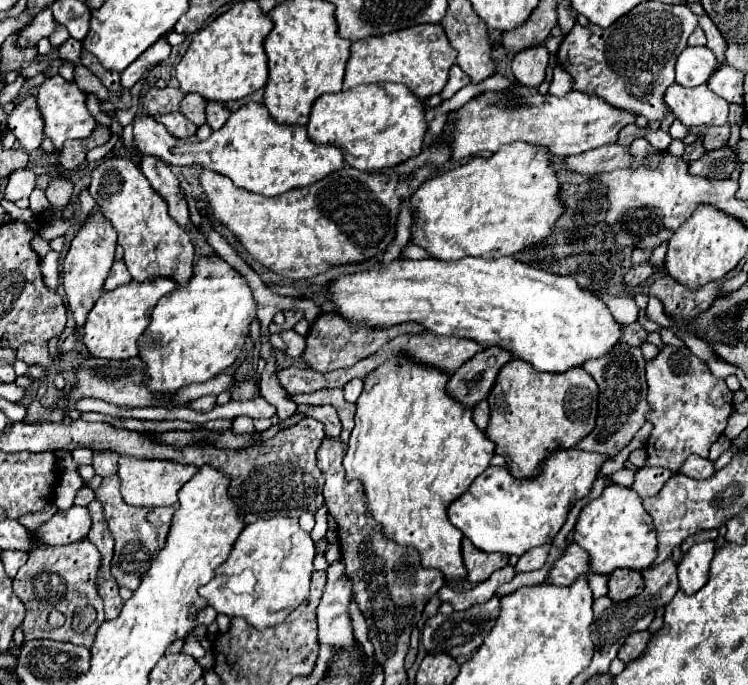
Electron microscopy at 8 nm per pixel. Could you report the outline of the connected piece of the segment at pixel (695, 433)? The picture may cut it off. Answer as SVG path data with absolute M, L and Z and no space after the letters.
M662 347L658 357L646 363L646 379L648 405L652 411L646 417L654 425L646 443L646 465L676 473L688 455L708 457L710 445L722 435L732 413L732 391L726 383L720 383L706 363L694 357L690 349L676 347Z

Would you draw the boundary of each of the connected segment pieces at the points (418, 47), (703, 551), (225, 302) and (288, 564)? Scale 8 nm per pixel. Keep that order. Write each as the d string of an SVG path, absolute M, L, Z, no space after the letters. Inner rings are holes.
M414 25L388 33L382 37L360 39L350 47L350 59L346 63L344 89L358 87L362 83L404 83L420 101L436 95L444 89L448 71L456 63L456 49L450 45L442 25Z
M714 541L696 543L678 565L678 583L686 595L700 591L708 581L710 561L714 557Z
M218 254L202 257L190 283L178 285L156 303L150 325L138 339L138 355L146 363L144 385L164 395L216 377L236 361L254 315L256 303L246 279Z
M258 519L244 527L228 559L214 571L214 579L200 589L200 595L218 613L224 613L228 617L244 617L256 629L278 625L308 597L314 555L316 547L310 535L300 528L298 519ZM244 569L252 569L258 579L252 595L236 595L226 587L228 577L240 575Z

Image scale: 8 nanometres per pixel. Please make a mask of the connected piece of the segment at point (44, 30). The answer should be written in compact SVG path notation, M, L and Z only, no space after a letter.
M46 7L42 9L34 21L24 29L20 31L20 37L16 39L16 45L18 47L32 47L36 45L42 37L50 37L50 33L56 29L56 23L52 23L52 11Z

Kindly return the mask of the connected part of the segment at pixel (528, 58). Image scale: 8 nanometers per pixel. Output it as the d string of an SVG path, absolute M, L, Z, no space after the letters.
M544 45L528 47L516 53L512 61L512 71L518 83L528 87L538 87L544 81L546 67L548 67L548 49Z

